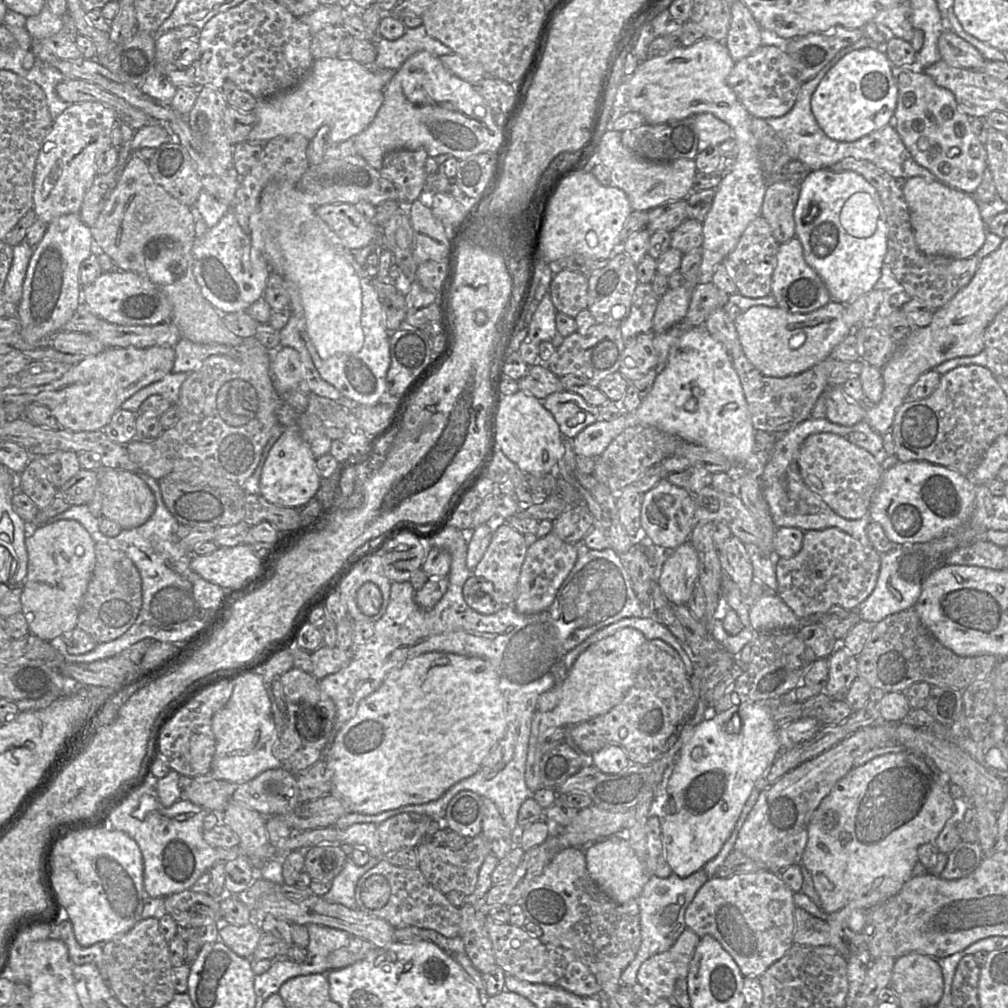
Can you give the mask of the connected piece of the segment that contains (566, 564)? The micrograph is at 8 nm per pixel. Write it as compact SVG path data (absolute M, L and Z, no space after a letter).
M552 532L529 546L518 582L517 599L513 605L515 610L523 615L537 614L547 610L575 566L577 558L577 546L564 542Z

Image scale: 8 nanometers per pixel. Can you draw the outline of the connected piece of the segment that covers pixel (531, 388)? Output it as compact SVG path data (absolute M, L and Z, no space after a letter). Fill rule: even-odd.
M541 362L530 366L528 374L518 381L518 385L520 390L541 401L553 393L564 390L560 378Z

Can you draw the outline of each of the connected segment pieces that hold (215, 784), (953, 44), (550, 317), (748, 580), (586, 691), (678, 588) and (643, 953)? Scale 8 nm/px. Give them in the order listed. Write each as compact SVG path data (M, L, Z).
M209 774L192 778L191 784L182 791L182 797L206 811L221 813L227 805L224 781Z
M943 31L938 39L938 49L942 60L955 68L978 70L987 62L973 45L954 31Z
M547 292L532 316L527 340L535 344L551 341L557 334L556 313L551 295Z
M731 536L718 549L723 572L737 585L741 595L747 599L753 582L753 567L746 545Z
M623 628L591 645L572 666L567 680L538 698L526 761L525 780L532 793L542 789L541 762L543 753L538 738L551 728L573 725L604 715L619 705L633 686L640 668L640 648L649 640L634 628Z
M688 540L668 553L658 583L672 604L687 605L698 578L699 557Z
M703 869L694 872L686 878L680 878L673 872L667 878L652 874L646 882L642 893L637 898L640 911L641 944L635 958L621 974L622 986L632 987L637 982L637 973L648 958L669 950L680 934L686 929L685 911L698 890L709 877Z

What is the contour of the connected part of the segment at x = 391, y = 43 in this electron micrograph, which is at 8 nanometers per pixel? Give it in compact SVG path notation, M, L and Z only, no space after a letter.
M423 24L416 28L406 28L405 33L396 40L388 40L379 37L375 45L377 50L375 66L377 68L392 70L398 70L411 55L419 51L428 51L435 56L450 55L454 53L450 47L430 36Z

